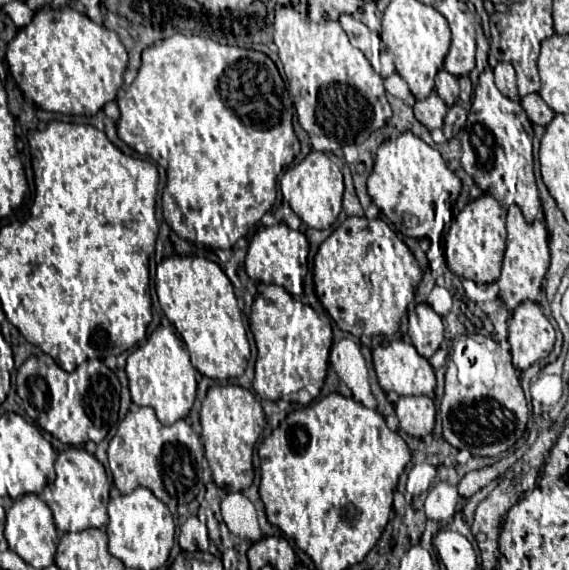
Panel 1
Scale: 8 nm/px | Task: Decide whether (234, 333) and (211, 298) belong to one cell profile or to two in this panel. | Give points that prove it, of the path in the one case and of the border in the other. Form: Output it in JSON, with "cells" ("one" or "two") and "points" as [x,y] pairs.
{"cells":"one","points":[[215,312]]}

